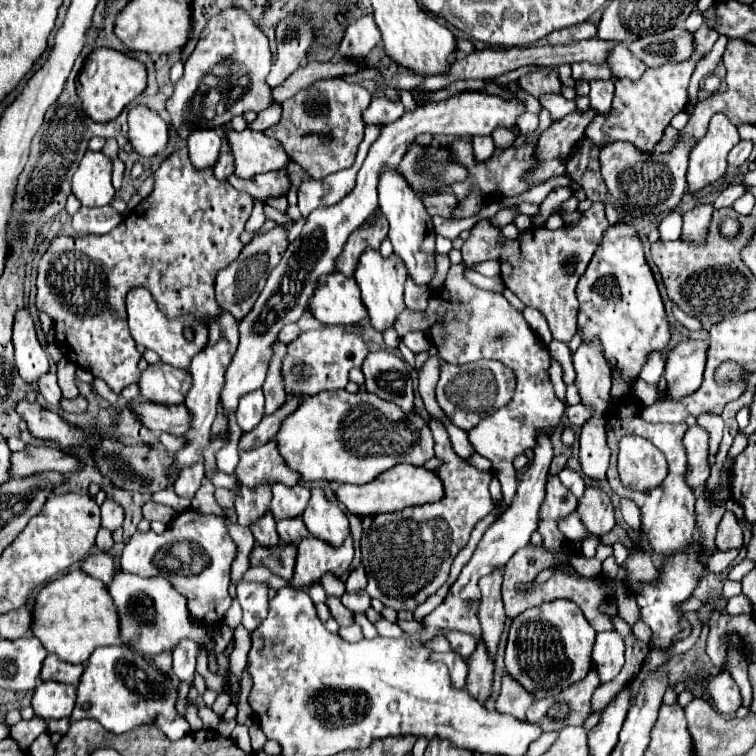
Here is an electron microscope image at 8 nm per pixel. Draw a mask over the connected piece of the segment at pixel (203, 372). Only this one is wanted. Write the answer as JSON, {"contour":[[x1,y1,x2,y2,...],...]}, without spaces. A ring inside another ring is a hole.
{"contour":[[227,311,219,313,217,317,209,317,207,329,209,329,209,345,205,345,205,349,201,353,197,353,197,357,193,357,193,361,189,365,189,373,193,375,193,387,187,393,185,405,191,411,193,421,191,421,191,429,183,435,187,439,187,447,175,455,175,471,177,473,183,467,201,461,201,451,205,449,205,445,209,445,209,429,211,429,211,423,215,419,215,409,219,403,221,389,225,385,225,369,229,367,229,363,237,351,237,343,239,343,237,321]]}

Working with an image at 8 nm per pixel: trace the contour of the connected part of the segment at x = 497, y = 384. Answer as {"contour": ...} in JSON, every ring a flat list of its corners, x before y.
{"contour":[[475,361,469,365,443,363,439,369,439,381,435,387,435,399,447,417,459,429,473,429,483,417,509,403,515,391,515,375,499,361]]}

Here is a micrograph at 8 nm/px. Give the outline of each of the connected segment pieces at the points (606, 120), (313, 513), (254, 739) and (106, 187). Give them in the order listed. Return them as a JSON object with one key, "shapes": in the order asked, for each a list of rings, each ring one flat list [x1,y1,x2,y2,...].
{"shapes":[[[703,25,699,31,693,33,697,53,693,53,693,57,689,61,669,63,669,65,661,65,661,67,655,67,655,69,647,67,647,71,637,81,617,79,615,81,613,107,611,107,609,113,597,115,589,123,589,127,585,129,587,139,593,141,597,147,605,147,605,145,609,145,613,141,629,141,641,153,653,153,659,139,663,137,665,127,673,119,673,115,677,115,679,111,683,111,687,107,689,79,691,79,691,75,693,75,693,71,697,67,697,61,703,59,711,51,717,37,719,37,717,31]],[[313,487,311,489,311,499,301,515,305,521,307,529,311,535,331,543,331,545,341,545,343,539,349,533,349,521,343,509,331,501,327,501,323,489]],[[255,723,249,728,251,746,254,752,257,752,266,743,267,738,259,724]],[[87,151,73,175,73,195,85,207,109,205,115,197,111,185,111,159,103,153]]]}

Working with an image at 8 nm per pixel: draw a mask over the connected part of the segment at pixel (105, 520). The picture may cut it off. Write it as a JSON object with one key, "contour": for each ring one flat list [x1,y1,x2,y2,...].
{"contour":[[105,499,105,503,101,505,101,525,115,531,117,527,121,527,123,523,123,507,117,501]]}

